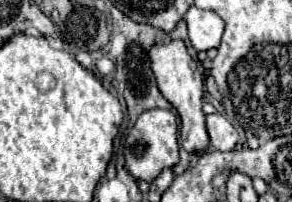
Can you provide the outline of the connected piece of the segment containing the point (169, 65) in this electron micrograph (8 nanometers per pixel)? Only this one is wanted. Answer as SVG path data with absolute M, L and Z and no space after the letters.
M171 40L167 46L153 46L149 52L151 68L157 78L157 86L161 94L171 102L181 118L181 146L187 152L203 154L209 148L209 136L205 130L205 114L201 112L203 104L203 76L193 76L195 62L189 56L185 44L181 40Z

